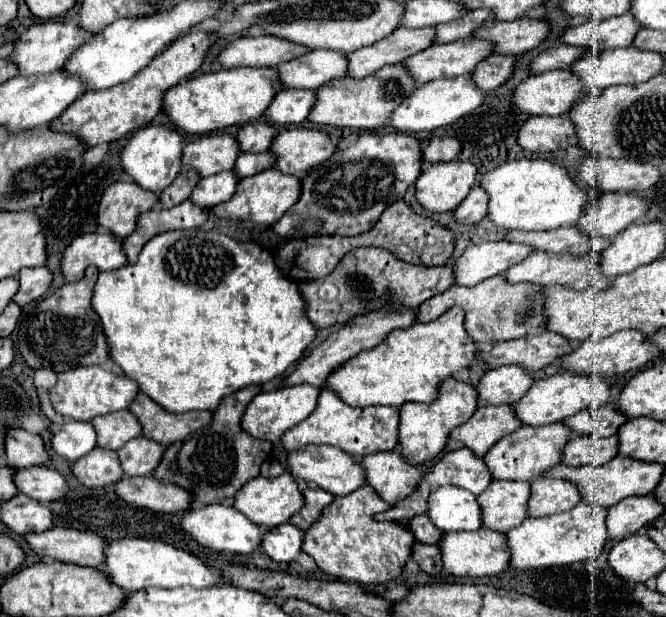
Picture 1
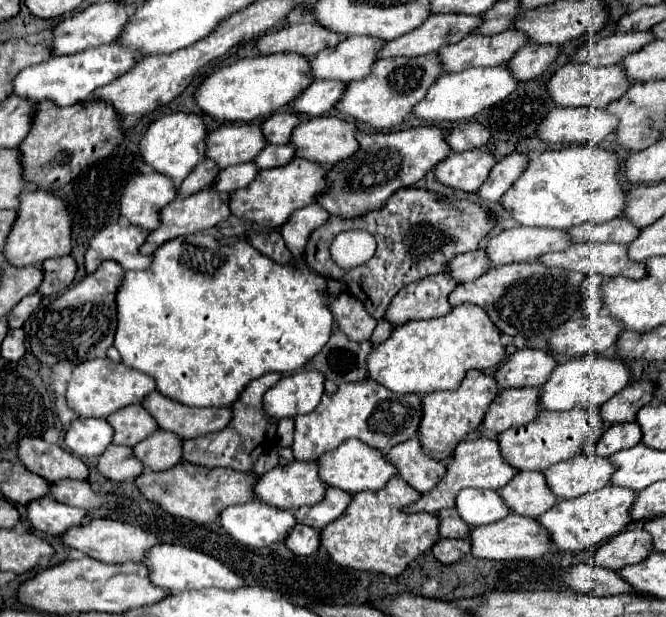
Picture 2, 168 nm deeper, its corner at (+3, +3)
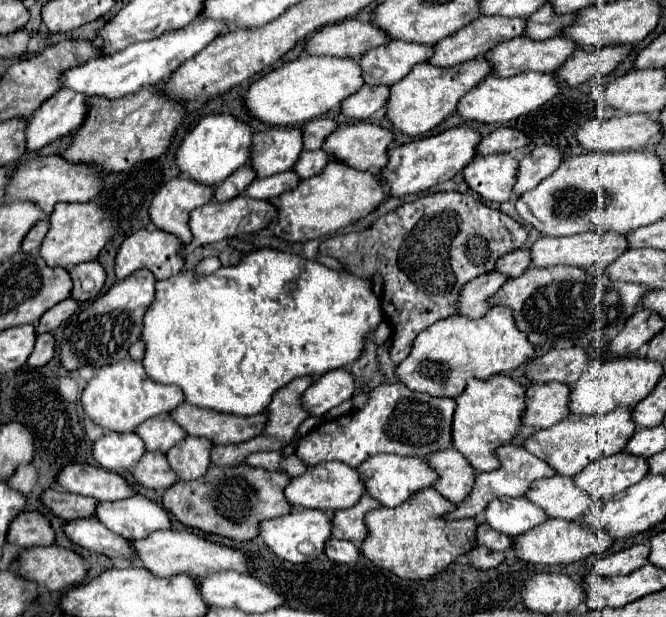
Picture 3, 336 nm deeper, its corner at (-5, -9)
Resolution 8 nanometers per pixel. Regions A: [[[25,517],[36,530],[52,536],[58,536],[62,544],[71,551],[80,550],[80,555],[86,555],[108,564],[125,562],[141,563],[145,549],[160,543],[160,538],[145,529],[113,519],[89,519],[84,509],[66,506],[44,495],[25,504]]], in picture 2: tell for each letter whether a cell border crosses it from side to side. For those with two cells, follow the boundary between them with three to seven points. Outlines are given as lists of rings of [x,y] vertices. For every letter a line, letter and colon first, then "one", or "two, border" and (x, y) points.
A: two, border (86, 520), (80, 525), (68, 527), (57, 535)

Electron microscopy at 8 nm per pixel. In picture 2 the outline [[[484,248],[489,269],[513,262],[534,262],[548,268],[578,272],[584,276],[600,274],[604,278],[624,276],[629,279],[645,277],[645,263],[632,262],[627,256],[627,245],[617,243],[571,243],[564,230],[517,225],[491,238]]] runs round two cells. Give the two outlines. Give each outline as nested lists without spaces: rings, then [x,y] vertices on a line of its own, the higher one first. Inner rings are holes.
[[[517,225],[491,238],[484,248],[489,269],[513,262],[534,262],[537,257],[565,250],[571,240],[564,230]]]
[[[571,243],[569,248],[558,252],[550,252],[537,257],[537,263],[548,268],[558,268],[567,272],[578,272],[584,276],[600,274],[604,278],[624,276],[629,279],[645,277],[645,263],[632,262],[627,256],[627,245],[617,243]]]

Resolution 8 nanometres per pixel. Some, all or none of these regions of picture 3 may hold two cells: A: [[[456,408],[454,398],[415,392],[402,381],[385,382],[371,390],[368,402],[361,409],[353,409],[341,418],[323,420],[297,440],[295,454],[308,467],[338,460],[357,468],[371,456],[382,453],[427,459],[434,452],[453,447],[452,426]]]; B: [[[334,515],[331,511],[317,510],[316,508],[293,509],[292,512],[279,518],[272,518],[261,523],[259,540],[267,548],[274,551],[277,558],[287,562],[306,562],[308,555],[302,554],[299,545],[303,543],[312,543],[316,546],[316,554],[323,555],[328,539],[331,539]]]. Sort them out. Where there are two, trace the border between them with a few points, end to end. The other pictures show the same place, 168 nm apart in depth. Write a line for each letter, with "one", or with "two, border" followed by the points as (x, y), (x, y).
A: one
B: one

